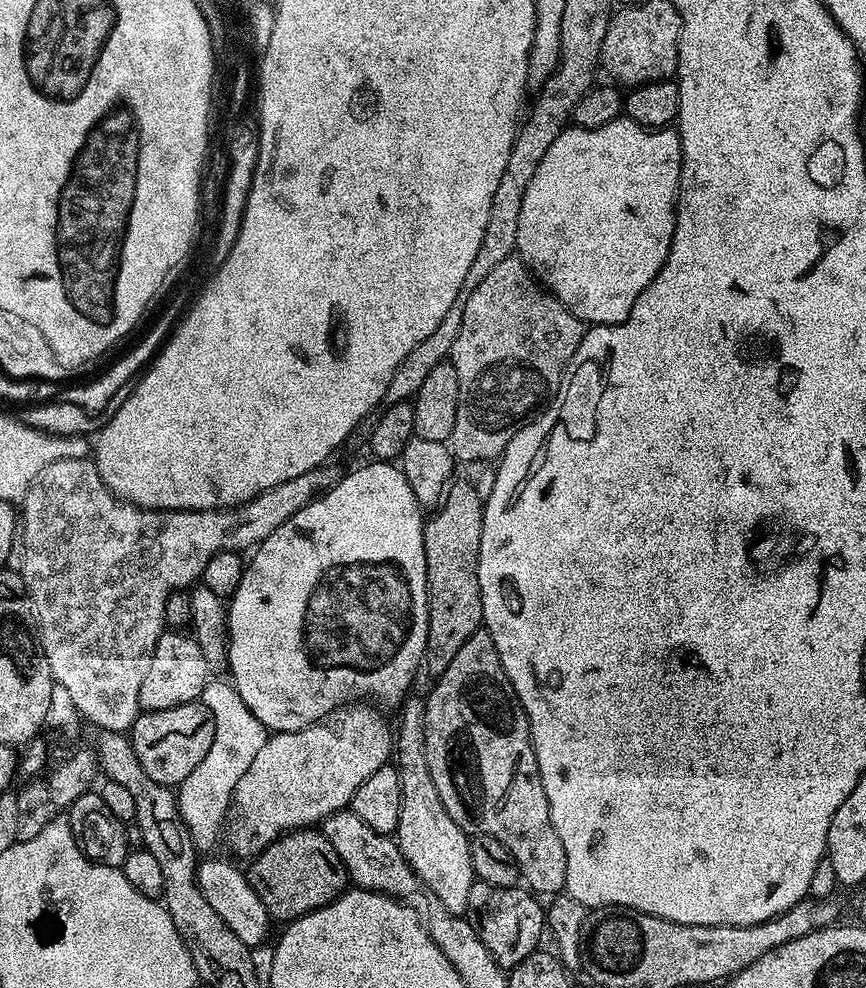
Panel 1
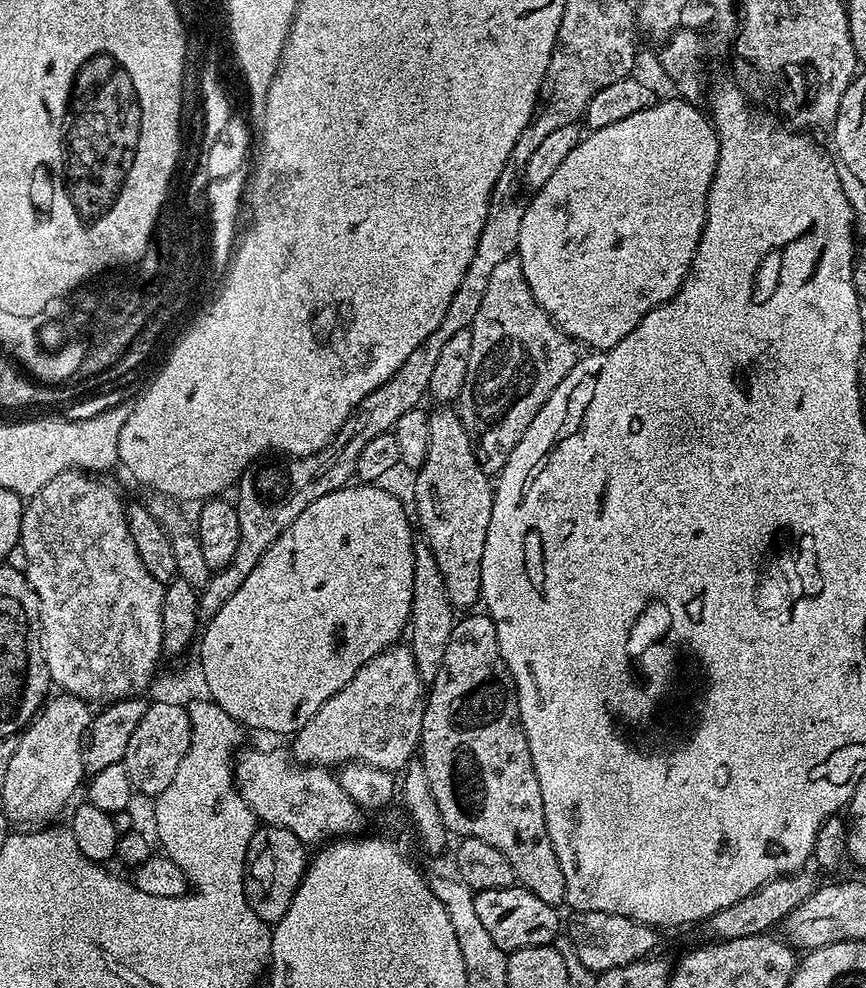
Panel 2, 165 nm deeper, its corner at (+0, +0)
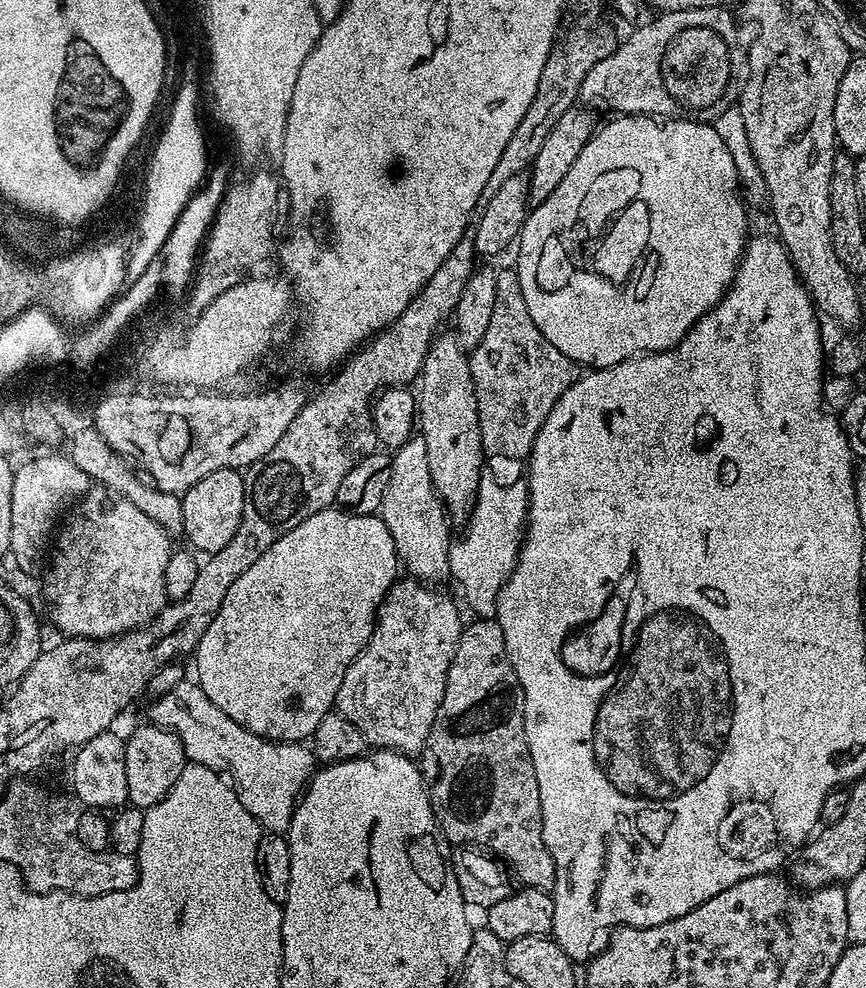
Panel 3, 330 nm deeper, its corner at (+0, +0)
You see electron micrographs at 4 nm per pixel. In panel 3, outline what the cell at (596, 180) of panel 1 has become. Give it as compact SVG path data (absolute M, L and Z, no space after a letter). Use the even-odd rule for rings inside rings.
M620 114L612 119L616 120L610 121L609 124L601 123L597 127L595 134L590 138L590 142L586 142L582 154L578 154L574 166L570 166L566 178L562 178L562 182L558 182L554 194L550 194L550 198L546 198L546 202L535 205L529 211L525 224L521 228L518 239L520 249L516 252L516 264L514 263L514 271L518 274L518 282L522 282L522 298L526 298L526 310L530 310L530 318L534 318L534 326L538 326L538 330L542 330L546 342L558 346L558 350L562 350L562 354L566 354L566 358L570 358L574 363L588 370L609 368L618 362L626 362L630 358L645 352L665 352L668 348L673 348L678 342L682 342L682 338L687 335L690 329L728 292L728 287L732 285L732 279L736 276L736 270L740 267L740 258L744 255L744 245L750 239L747 212L749 209L746 207L746 201L740 191L738 170L734 170L734 158L730 158L730 150L726 150L726 142L722 142L722 138L718 138L718 130L715 126L695 118L657 118L654 116L626 116Z

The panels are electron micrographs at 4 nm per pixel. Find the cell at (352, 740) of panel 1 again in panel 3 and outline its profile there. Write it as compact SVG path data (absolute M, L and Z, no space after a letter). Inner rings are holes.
M415 578L397 579L376 613L376 628L372 631L372 637L356 661L348 667L338 686L335 711L354 722L373 749L400 752L413 758L424 751L426 738L434 726L434 718L444 697L446 674L450 670L450 662L454 662L454 650L458 650L465 626L465 621L460 620L461 605L456 605L440 590Z

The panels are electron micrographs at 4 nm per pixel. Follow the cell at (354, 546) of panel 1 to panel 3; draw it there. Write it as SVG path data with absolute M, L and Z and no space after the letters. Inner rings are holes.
M333 506L324 508L318 514L298 522L294 530L282 534L250 570L246 570L234 581L234 586L226 590L226 599L222 601L222 606L218 609L218 614L214 614L214 622L206 629L206 634L198 642L194 653L196 660L195 683L200 685L202 690L206 690L206 698L222 710L222 714L230 714L238 726L250 730L259 736L265 736L267 740L277 742L304 742L312 737L318 722L326 718L328 712L333 711L336 703L336 691L346 674L346 670L356 661L358 654L367 646L368 640L372 637L372 631L376 628L376 613L380 610L380 605L384 603L384 596L390 591L393 584L398 579L398 557L394 550L394 538L390 538L390 530L386 530L383 520L379 515L353 516L351 512L341 510Z

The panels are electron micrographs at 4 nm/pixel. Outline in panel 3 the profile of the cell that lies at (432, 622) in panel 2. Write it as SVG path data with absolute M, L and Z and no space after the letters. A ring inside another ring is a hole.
M413 434L412 437L391 453L392 469L390 482L386 486L386 494L382 494L379 517L383 520L386 530L390 530L390 538L394 538L394 550L399 563L409 577L415 578L429 586L439 585L439 580L448 580L450 576L450 554L454 536L448 533L450 517L444 510L440 495L436 493L434 478L430 476L430 461L426 456L426 442L423 435Z

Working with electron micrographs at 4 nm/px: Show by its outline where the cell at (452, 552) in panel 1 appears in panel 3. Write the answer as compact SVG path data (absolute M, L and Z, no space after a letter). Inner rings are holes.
M441 334L430 346L426 362L418 377L418 428L426 442L426 456L430 461L430 476L434 478L436 493L444 504L444 510L453 521L467 521L476 505L480 478L485 471L486 457L482 446L482 434L478 422L478 402L474 390L474 378L470 370L470 356L455 335Z

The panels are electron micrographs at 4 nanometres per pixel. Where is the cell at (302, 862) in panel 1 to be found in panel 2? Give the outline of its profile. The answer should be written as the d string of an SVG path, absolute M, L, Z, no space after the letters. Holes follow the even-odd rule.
M271 826L257 827L250 838L248 857L244 863L244 893L250 910L262 922L274 926L286 914L305 872L310 867L309 849L290 830Z

